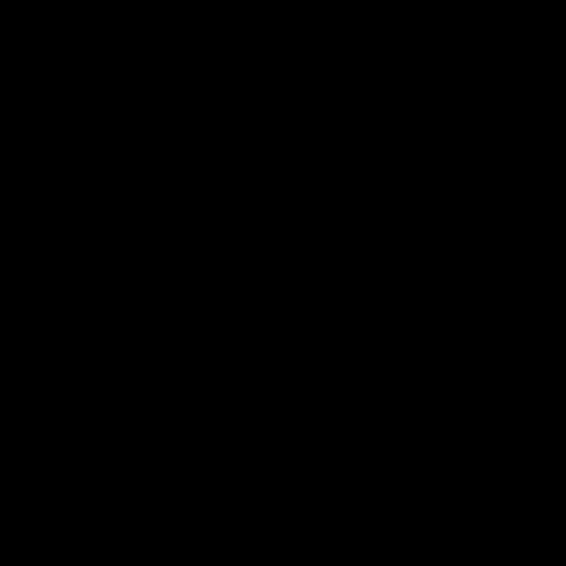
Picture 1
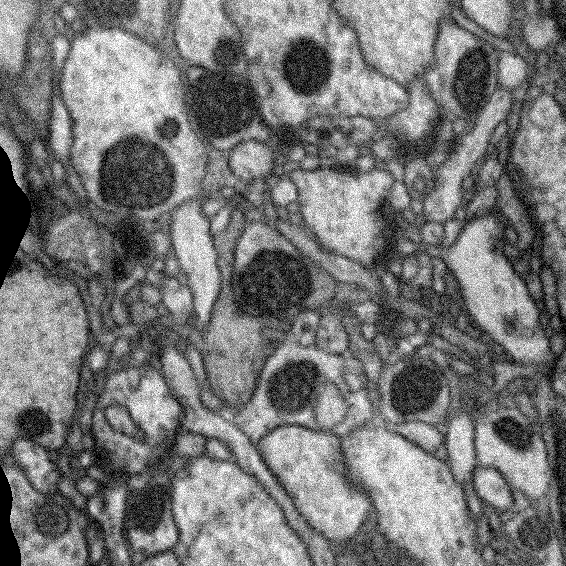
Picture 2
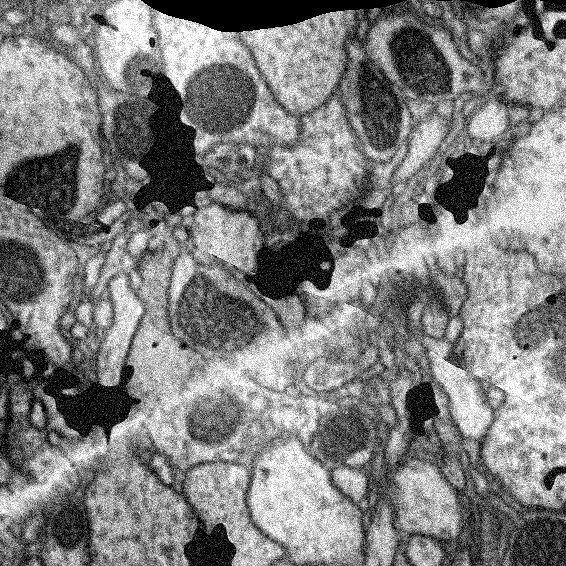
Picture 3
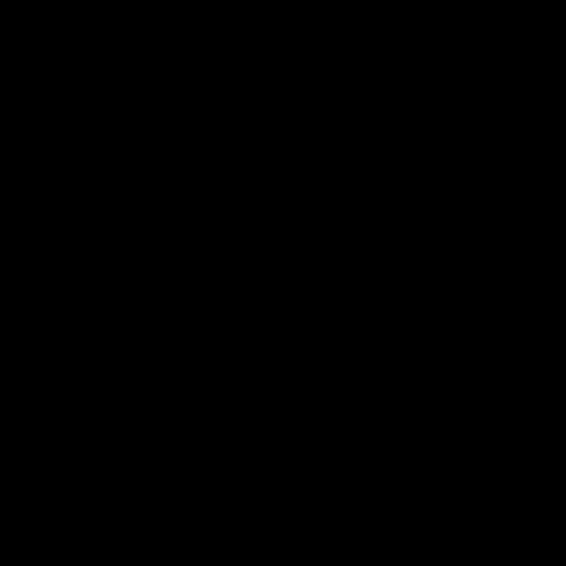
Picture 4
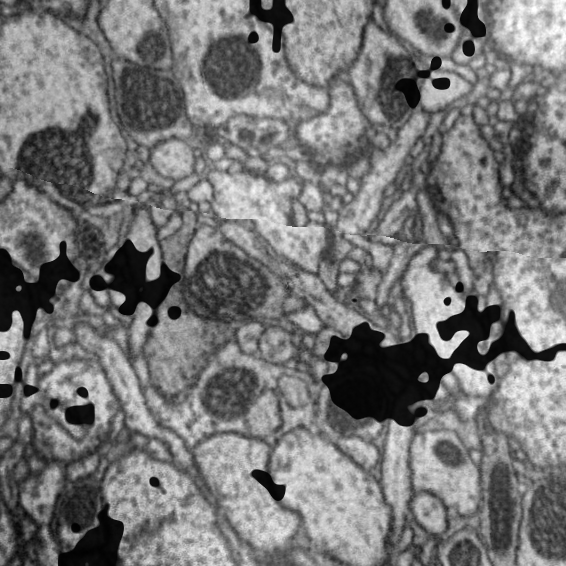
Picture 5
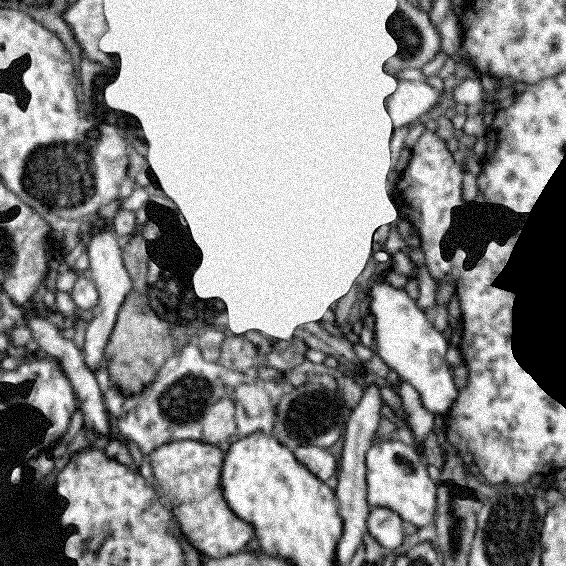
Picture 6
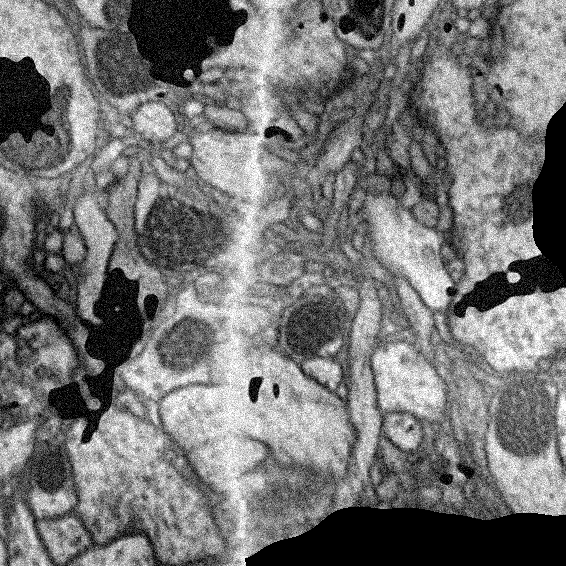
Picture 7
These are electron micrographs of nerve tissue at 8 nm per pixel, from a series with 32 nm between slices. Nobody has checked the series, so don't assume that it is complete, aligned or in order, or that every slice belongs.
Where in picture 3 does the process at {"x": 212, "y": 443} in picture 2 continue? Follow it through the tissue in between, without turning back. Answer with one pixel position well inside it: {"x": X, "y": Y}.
{"x": 160, "y": 465}

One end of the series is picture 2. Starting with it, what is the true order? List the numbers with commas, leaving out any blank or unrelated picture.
2, 5, 6, 7, 3

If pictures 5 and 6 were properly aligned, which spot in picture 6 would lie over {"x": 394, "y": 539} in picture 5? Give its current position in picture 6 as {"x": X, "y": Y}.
{"x": 348, "y": 550}

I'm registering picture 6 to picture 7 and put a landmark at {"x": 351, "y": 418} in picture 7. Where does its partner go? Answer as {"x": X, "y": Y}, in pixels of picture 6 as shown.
{"x": 338, "y": 511}

